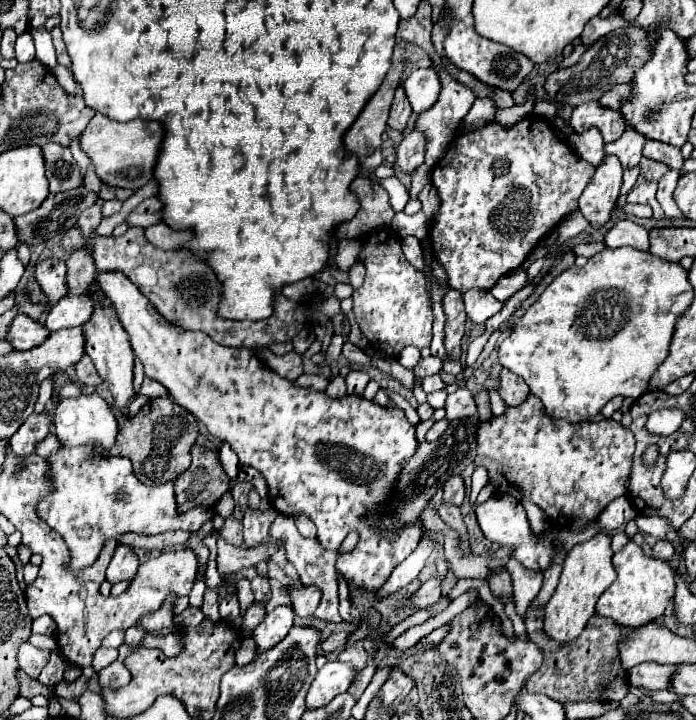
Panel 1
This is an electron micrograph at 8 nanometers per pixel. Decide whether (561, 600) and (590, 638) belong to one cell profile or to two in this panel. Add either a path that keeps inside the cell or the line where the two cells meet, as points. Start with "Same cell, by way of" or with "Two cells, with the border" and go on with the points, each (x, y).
Two cells, with the border (544, 607), (543, 629), (546, 631), (547, 637), (556, 641), (559, 645), (566, 645), (568, 642), (578, 638), (585, 630), (588, 620), (595, 613)

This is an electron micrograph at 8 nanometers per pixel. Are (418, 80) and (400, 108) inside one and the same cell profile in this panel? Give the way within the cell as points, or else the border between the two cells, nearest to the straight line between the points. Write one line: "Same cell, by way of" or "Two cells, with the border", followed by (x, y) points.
Two cells, with the border (401, 86), (404, 87), (406, 96), (410, 101), (413, 111)

